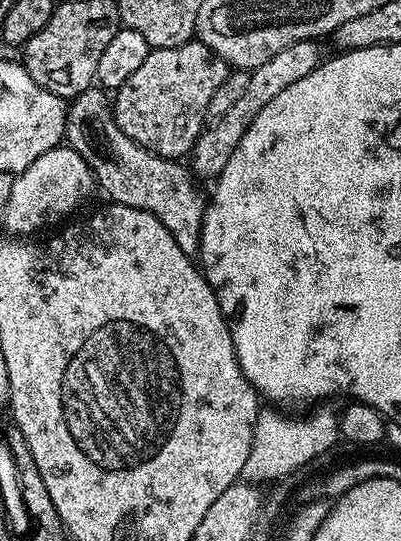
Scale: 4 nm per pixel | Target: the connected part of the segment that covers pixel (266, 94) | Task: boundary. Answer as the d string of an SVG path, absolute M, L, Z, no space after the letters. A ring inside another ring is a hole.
M312 39L293 43L287 49L283 49L283 53L275 53L275 57L271 57L271 61L263 61L263 65L249 71L247 89L243 89L239 101L235 101L235 105L231 105L231 109L227 109L227 113L223 113L223 117L212 120L202 130L201 136L198 137L197 143L192 149L191 170L198 180L216 180L217 176L223 173L227 161L231 161L231 153L235 153L235 145L239 145L243 133L247 133L251 121L255 121L255 117L259 117L259 109L263 109L263 105L267 105L267 101L274 99L277 94L283 93L283 89L287 89L287 85L295 85L295 81L299 81L299 77L307 77L307 73L311 73L311 69L315 69L323 62L323 54L321 55L317 46L318 44Z

